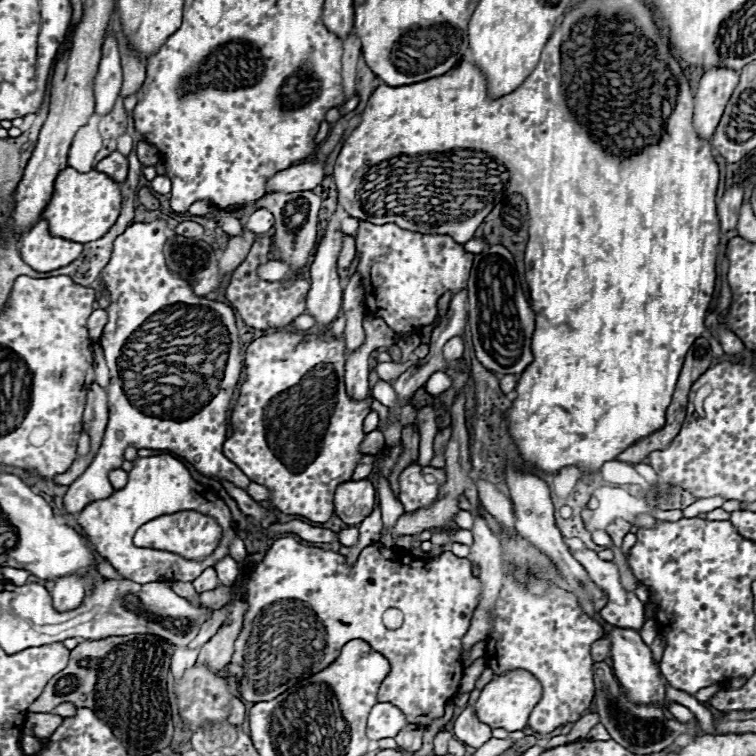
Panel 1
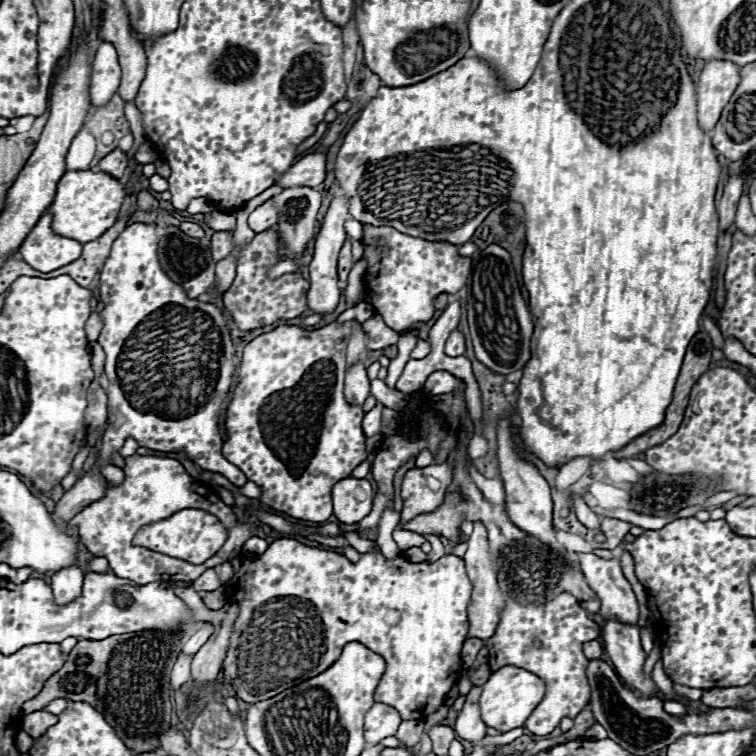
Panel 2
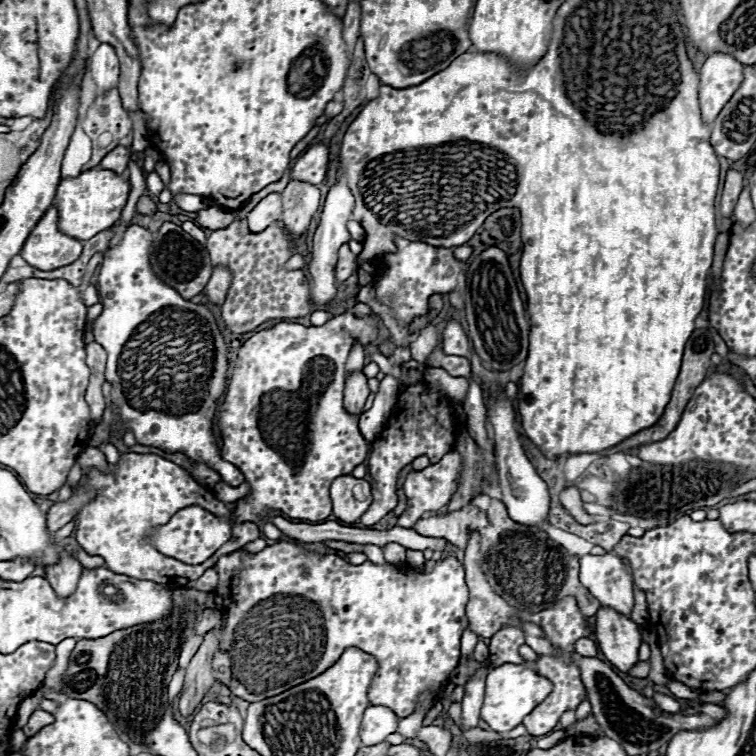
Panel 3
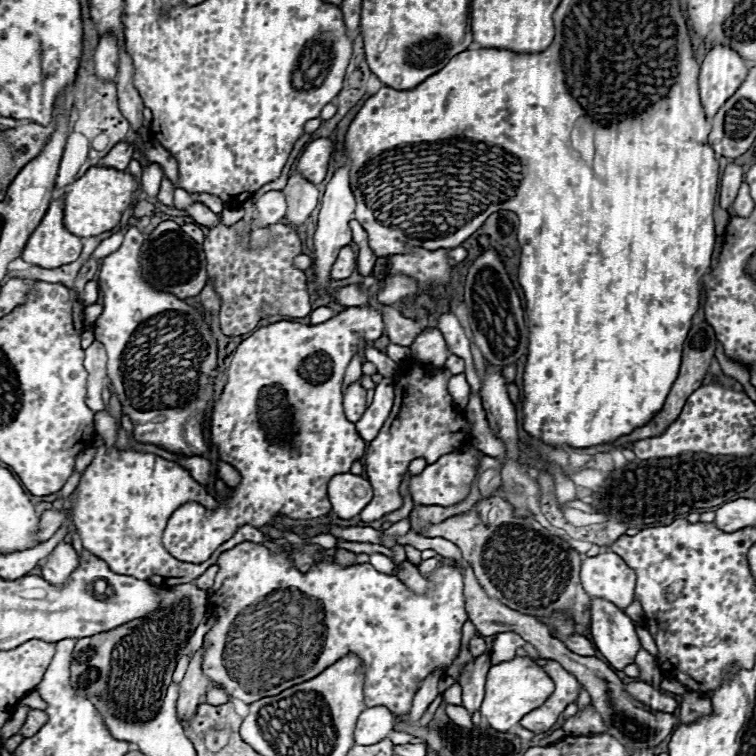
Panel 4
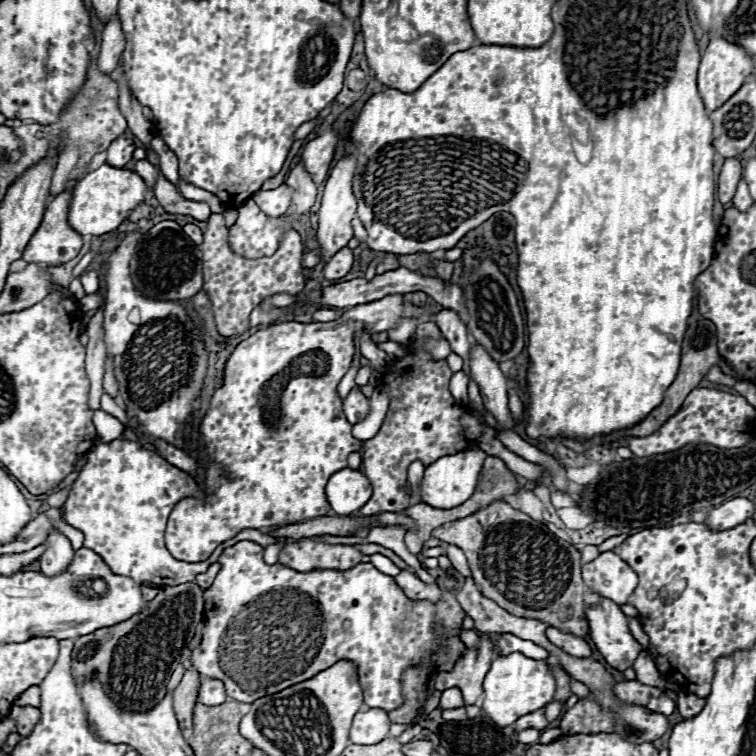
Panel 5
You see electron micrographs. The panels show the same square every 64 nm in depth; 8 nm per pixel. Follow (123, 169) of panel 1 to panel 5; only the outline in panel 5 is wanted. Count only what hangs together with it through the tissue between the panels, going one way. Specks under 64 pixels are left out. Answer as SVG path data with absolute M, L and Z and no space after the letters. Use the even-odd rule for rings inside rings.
M126 136L116 138L116 142L112 142L108 148L106 164L116 166L116 168L124 168L132 160L132 154L136 148L138 148L138 144L134 138L126 138Z

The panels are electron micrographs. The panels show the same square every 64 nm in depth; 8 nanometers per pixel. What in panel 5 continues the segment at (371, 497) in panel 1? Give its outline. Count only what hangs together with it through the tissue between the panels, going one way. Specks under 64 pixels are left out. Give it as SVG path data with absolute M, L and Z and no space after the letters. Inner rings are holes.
M344 468L330 476L326 484L326 496L338 516L348 516L368 502L372 496L372 486L360 470Z

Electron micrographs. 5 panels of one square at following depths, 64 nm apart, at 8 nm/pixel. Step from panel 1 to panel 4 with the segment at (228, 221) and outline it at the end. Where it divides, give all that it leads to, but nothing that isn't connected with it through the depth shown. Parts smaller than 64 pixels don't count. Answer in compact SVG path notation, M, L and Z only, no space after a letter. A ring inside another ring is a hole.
M200 202L184 208L184 212L186 212L188 216L192 216L192 218L194 218L198 224L202 224L202 226L214 226L214 224L220 222L220 214L214 214L208 206L204 206L204 204L200 204Z

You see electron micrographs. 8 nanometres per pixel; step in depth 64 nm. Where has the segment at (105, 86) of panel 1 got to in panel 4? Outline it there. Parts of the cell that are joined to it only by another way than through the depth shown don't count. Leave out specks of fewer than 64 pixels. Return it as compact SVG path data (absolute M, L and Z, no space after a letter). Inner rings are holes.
M106 34L100 38L100 44L94 54L94 68L96 76L102 80L114 80L118 72L118 42L114 34Z

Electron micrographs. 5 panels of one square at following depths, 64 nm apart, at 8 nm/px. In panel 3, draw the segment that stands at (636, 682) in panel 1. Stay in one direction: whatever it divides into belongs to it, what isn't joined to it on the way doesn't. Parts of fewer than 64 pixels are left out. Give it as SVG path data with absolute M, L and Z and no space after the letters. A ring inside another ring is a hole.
M600 606L594 622L596 644L602 654L620 672L628 672L638 662L638 648L642 644L640 628L628 616L616 614L608 606Z

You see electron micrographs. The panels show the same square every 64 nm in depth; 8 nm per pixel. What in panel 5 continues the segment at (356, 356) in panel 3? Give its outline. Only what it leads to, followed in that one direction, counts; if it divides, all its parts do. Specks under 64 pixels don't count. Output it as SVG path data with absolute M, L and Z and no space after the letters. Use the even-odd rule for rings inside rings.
M352 364L352 368L350 368L350 370L346 372L346 376L340 380L340 384L338 384L338 388L336 388L336 392L338 392L338 398L340 398L340 400L344 400L344 398L348 396L348 392L356 386L356 382L354 382L356 370L358 370L358 364Z

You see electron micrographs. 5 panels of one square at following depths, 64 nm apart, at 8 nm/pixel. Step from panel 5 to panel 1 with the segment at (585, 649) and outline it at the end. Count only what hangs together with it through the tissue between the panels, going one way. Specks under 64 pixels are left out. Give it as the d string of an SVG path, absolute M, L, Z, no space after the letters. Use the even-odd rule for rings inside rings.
M604 636L600 640L596 640L592 646L590 646L590 654L594 658L594 662L604 662L610 654L610 640Z

